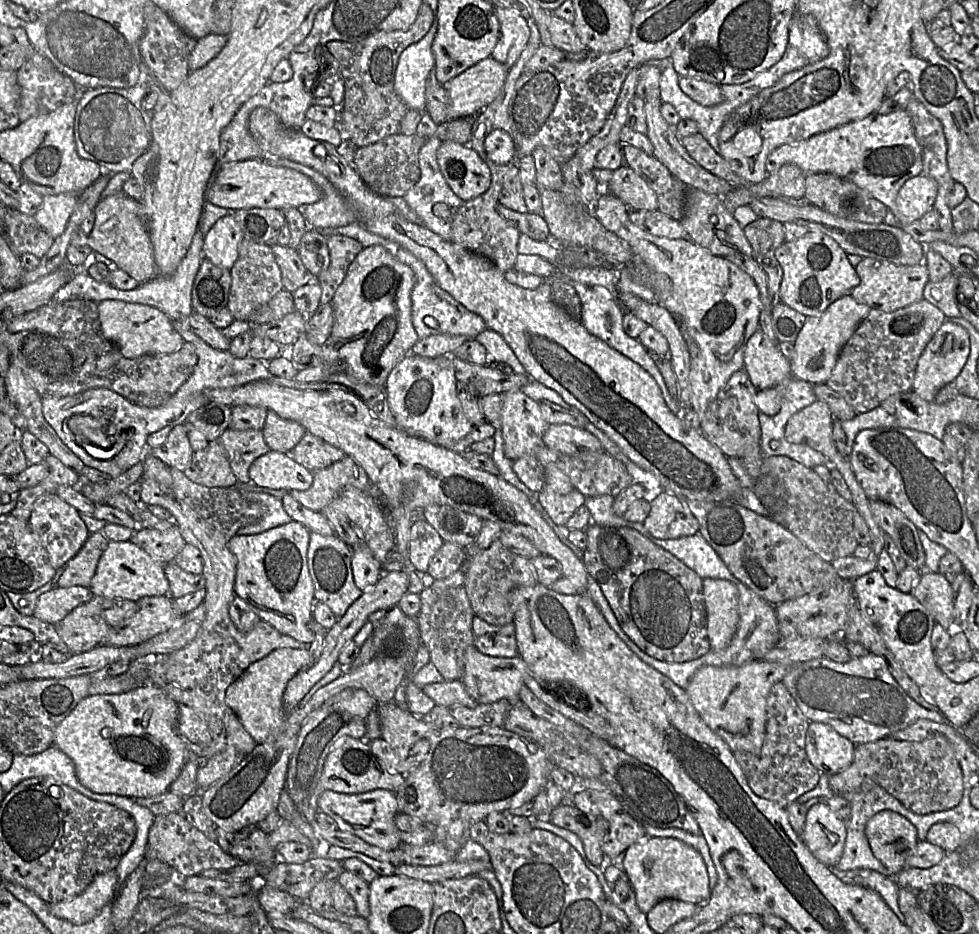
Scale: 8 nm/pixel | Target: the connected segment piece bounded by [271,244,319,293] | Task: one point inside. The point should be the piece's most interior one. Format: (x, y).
(294, 274)

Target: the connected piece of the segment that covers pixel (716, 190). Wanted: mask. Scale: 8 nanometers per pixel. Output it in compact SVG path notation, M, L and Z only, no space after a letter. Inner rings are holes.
M659 99L649 100L644 104L646 113L647 133L646 136L653 145L653 156L664 164L673 177L683 182L687 187L702 190L709 194L724 196L735 189L724 179L721 179L703 167L701 167L685 150L680 143L680 137L677 137L676 127L669 125L660 113L660 105L663 102Z

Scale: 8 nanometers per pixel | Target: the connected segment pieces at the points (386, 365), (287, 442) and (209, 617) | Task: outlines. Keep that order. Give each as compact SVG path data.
M376 245L363 249L349 266L330 302L334 323L329 338L323 344L322 362L298 371L294 379L300 383L312 383L325 380L333 374L345 373L362 382L384 386L392 369L411 353L412 347L419 340L411 318L411 292L414 284L413 270L399 262L384 247Z
M268 410L262 432L270 450L289 454L306 434L306 429L298 422L283 419Z
M142 477L140 505L158 505L165 508L171 520L178 527L187 544L196 547L202 556L206 597L205 619L195 638L184 648L168 654L165 659L165 678L190 694L190 708L204 721L212 735L211 743L197 748L200 759L207 760L225 750L236 750L248 755L256 742L246 731L237 715L226 705L225 692L247 667L261 660L277 649L306 649L308 646L289 636L279 633L264 621L259 621L248 633L237 630L229 616L229 606L233 601L236 576L236 558L228 547L228 540L222 533L180 500L173 489L162 488L156 481Z

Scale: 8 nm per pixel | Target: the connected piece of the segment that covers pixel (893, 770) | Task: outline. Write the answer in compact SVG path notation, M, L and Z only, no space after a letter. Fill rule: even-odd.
M935 735L916 741L899 741L891 737L874 742L855 745L852 763L844 770L832 774L828 779L833 793L843 795L860 789L881 787L899 800L905 808L915 814L930 814L956 807L963 795L963 775L953 747L943 735Z

